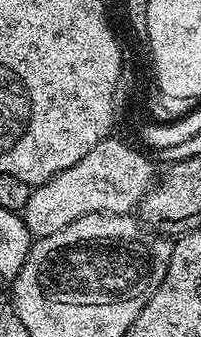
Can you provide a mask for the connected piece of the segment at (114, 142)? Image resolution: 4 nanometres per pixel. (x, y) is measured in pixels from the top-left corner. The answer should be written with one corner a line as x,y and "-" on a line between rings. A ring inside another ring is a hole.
108,135
85,155
85,159
53,175
53,179
34,186
21,214
32,238
53,235
90,213
130,214
131,208
142,202
157,180
154,163
142,148
136,148
118,141
115,135

